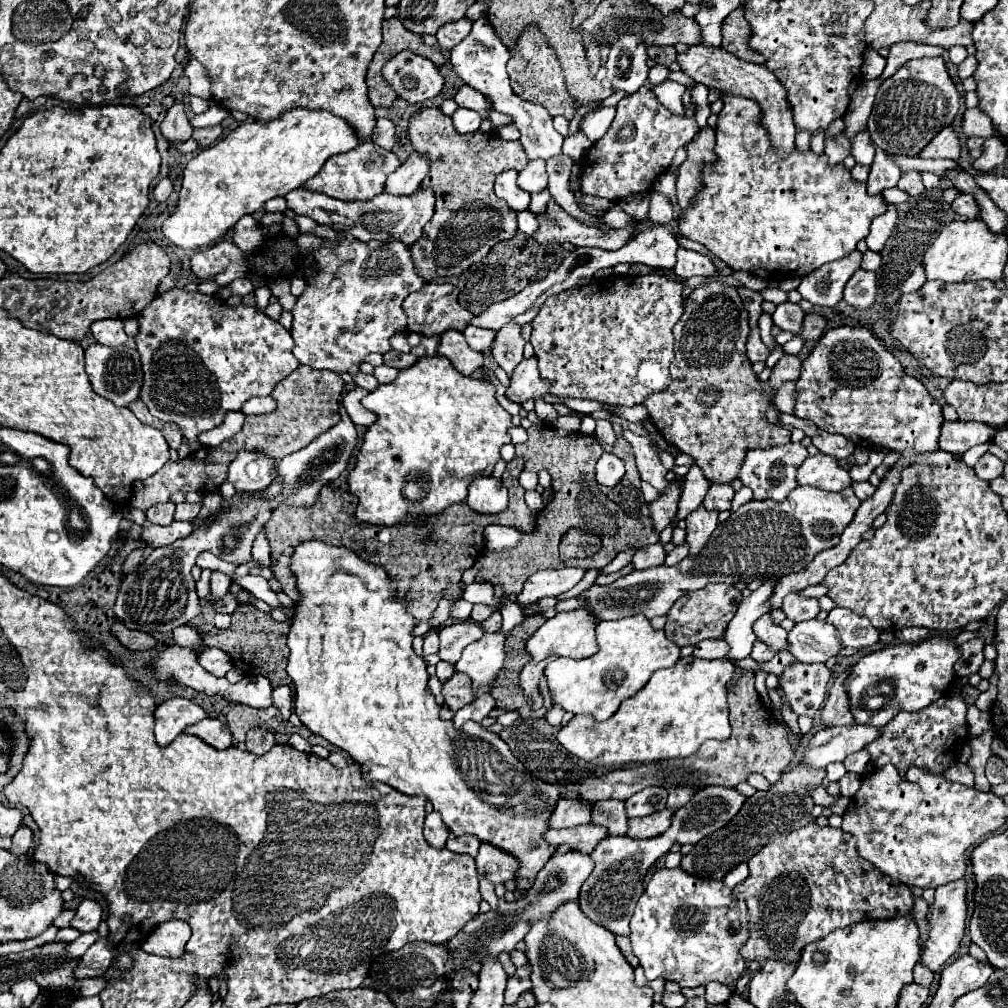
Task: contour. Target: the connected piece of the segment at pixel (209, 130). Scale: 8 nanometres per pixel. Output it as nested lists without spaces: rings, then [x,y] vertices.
[[[215,125],[215,127],[203,127],[203,129],[195,129],[193,131],[193,139],[199,143],[199,147],[211,147],[213,143],[219,141],[221,137],[221,125]]]

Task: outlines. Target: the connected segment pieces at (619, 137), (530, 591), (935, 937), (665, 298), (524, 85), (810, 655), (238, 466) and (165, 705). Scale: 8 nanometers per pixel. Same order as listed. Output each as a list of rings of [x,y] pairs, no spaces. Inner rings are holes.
[[[641,87],[617,103],[617,115],[609,131],[589,149],[581,163],[581,191],[611,201],[631,193],[647,193],[649,185],[669,169],[675,151],[689,143],[699,130],[694,118],[671,113],[657,101],[651,89]]]
[[[565,567],[565,569],[555,569],[555,571],[539,571],[531,575],[521,593],[515,597],[517,603],[533,603],[543,597],[555,597],[571,587],[575,587],[585,575],[585,569],[581,567]]]
[[[965,879],[951,881],[943,887],[937,887],[937,891],[935,891],[935,901],[933,901],[933,907],[929,909],[929,915],[927,915],[929,939],[925,941],[923,951],[921,951],[921,963],[931,971],[939,971],[961,945],[961,939],[965,935],[965,915],[967,915],[965,891],[967,891]]]
[[[649,273],[649,275],[607,275],[607,277],[599,277],[593,279],[591,283],[583,285],[583,287],[573,287],[571,291],[563,291],[559,295],[551,295],[551,299],[547,299],[547,303],[543,303],[543,307],[539,309],[539,315],[531,321],[533,331],[531,331],[531,343],[535,347],[535,355],[539,357],[539,371],[543,379],[553,381],[551,393],[559,395],[559,397],[579,397],[579,399],[595,399],[595,401],[603,401],[603,403],[611,403],[611,405],[637,405],[641,403],[647,395],[657,393],[657,391],[665,391],[665,387],[669,387],[671,383],[671,373],[669,373],[669,363],[673,361],[673,333],[671,329],[675,327],[675,323],[679,321],[679,317],[683,315],[683,285],[661,277],[657,273]]]
[[[527,27],[527,31],[519,37],[517,47],[511,51],[511,59],[507,63],[507,71],[509,71],[511,87],[521,99],[527,99],[527,101],[533,101],[537,105],[543,105],[553,117],[555,115],[563,115],[569,121],[573,119],[575,101],[565,89],[565,79],[563,79],[563,71],[559,67],[559,61],[557,61],[555,53],[547,47],[545,37],[535,27]]]
[[[817,619],[797,623],[787,639],[791,643],[791,655],[801,663],[825,663],[841,649],[835,627]]]
[[[239,451],[239,455],[229,465],[229,481],[239,493],[261,491],[271,483],[273,459],[261,453]]]
[[[173,697],[163,701],[155,711],[155,739],[159,745],[169,745],[187,725],[197,723],[207,713],[193,699]]]

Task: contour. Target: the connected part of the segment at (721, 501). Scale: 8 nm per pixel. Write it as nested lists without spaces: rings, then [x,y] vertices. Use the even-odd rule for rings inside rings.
[[[711,485],[707,495],[705,495],[705,501],[703,501],[703,507],[707,507],[709,511],[715,509],[715,511],[727,511],[731,509],[731,499],[733,499],[735,491],[731,485]]]

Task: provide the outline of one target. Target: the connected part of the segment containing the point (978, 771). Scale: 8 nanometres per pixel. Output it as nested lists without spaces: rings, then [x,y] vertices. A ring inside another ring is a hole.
[[[985,731],[979,737],[973,737],[969,741],[971,757],[967,759],[967,765],[975,773],[975,789],[981,789],[981,791],[991,791],[991,785],[985,777],[985,763],[991,757],[991,743],[993,743],[993,731]]]

